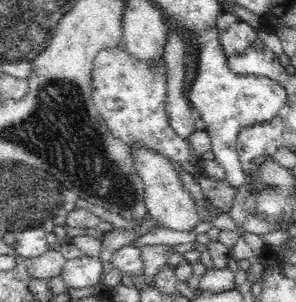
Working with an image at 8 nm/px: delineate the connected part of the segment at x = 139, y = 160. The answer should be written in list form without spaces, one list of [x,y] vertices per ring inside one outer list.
[[[132,146],[132,166],[145,185],[145,206],[154,220],[174,231],[190,231],[202,221],[195,201],[180,181],[179,171],[164,155],[148,151],[146,146]]]

